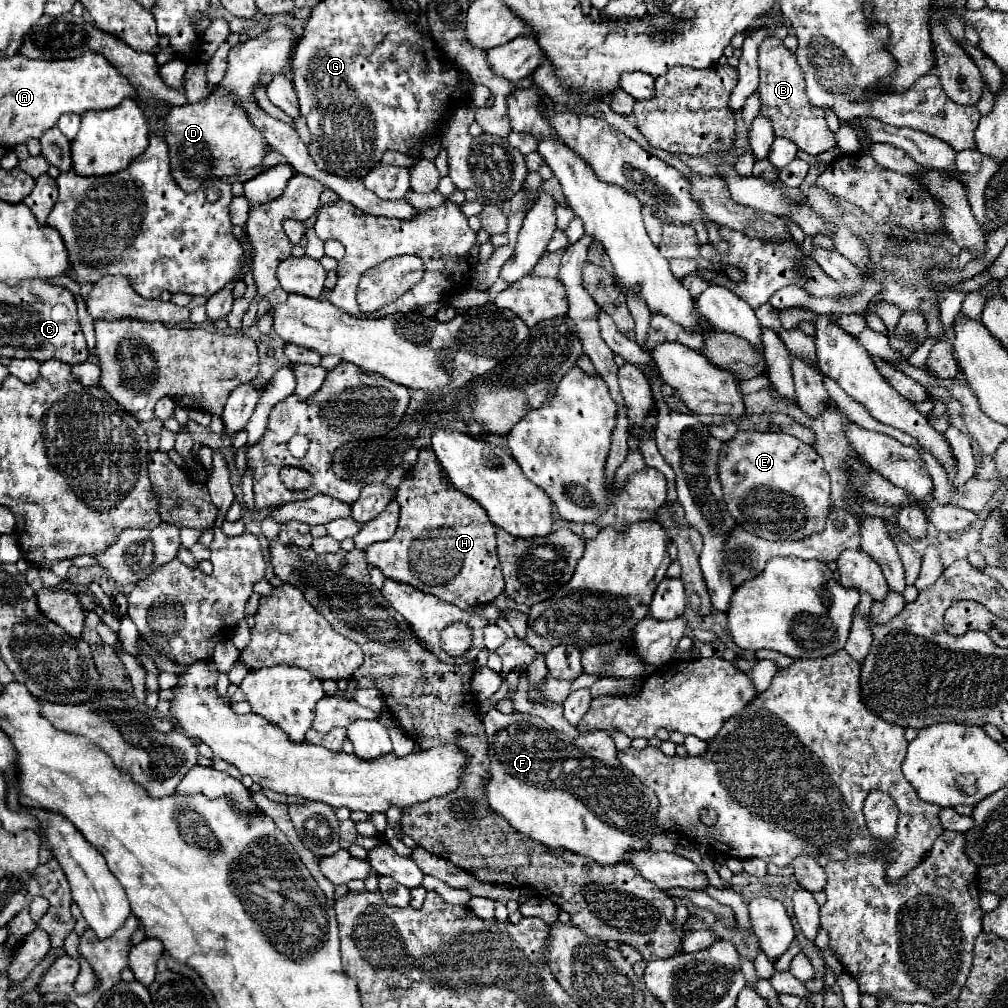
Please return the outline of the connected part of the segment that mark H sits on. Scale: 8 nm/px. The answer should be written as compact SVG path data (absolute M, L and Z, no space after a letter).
M432 448L418 452L416 466L406 472L396 490L396 502L400 504L396 534L388 542L368 546L368 566L378 566L386 578L406 582L462 610L492 602L504 592L496 550L496 526L492 526L478 502L472 502L472 498L444 482L442 466L436 462Z

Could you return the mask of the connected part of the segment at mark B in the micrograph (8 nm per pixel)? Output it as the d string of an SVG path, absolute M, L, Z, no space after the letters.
M766 38L760 46L760 86L758 94L762 100L760 112L768 116L774 124L774 134L792 140L800 150L808 154L822 154L836 148L836 138L828 130L824 120L824 110L810 104L804 90L804 76L796 62L796 56L784 48L782 40Z

